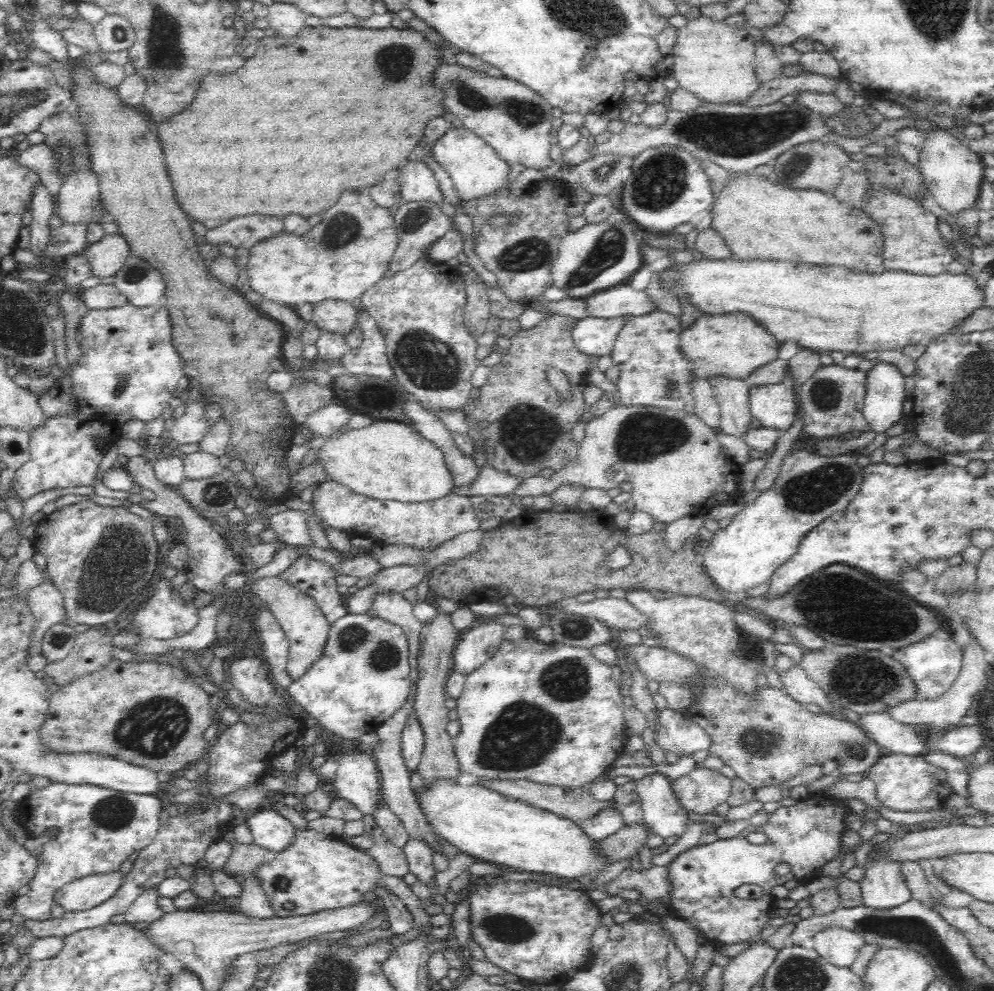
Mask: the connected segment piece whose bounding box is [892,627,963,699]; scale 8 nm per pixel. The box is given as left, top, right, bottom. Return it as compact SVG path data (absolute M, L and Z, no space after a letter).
M947 627L937 630L931 637L925 638L924 642L917 642L904 650L895 650L892 655L904 665L916 684L918 698L924 699L944 694L958 678L963 663L963 648L954 641L952 631Z

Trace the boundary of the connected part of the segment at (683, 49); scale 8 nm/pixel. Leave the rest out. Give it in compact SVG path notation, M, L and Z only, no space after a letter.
M701 16L697 20L689 20L679 28L680 38L676 42L674 64L670 74L677 80L678 87L692 93L699 101L707 101L719 105L744 105L759 89L761 82L755 73L753 63L755 56L755 38L748 34L744 27L734 29L724 22L712 22Z

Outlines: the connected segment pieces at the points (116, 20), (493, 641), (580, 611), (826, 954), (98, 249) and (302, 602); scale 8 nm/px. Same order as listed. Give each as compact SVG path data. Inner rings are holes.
M106 15L93 27L93 35L103 54L128 51L136 39L136 33L128 22L117 15Z
M488 623L470 628L457 642L454 650L452 670L468 676L480 668L492 655L504 636L506 627Z
M576 598L565 599L558 602L560 606L557 608L550 607L549 610L558 610L562 614L569 616L591 617L600 622L603 622L608 628L616 632L630 628L643 632L646 627L646 618L638 611L636 611L627 600L616 600L616 598L595 599L591 602L578 602Z
M828 927L813 937L816 953L833 966L852 967L865 941L857 932L840 927Z
M120 233L104 234L100 240L82 251L88 259L93 275L100 279L116 275L130 253L129 244Z
M278 577L256 579L252 582L251 587L252 593L256 594L258 600L272 611L280 623L286 639L288 639L287 671L294 680L298 680L316 661L323 657L331 624L328 623L312 598L292 585L286 585Z

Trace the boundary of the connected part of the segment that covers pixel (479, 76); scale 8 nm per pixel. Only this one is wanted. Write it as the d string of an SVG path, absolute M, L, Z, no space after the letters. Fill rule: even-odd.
M448 63L435 72L433 81L447 92L443 102L446 112L462 121L462 128L484 139L510 167L522 164L527 169L542 171L552 164L553 108L539 94L515 80L488 77L482 71Z

